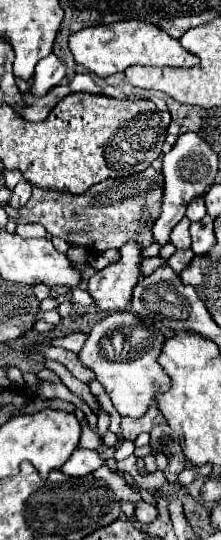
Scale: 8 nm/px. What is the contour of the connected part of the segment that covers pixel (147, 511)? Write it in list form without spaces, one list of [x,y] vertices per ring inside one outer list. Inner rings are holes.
[[[139,501],[137,505],[135,505],[135,521],[133,523],[151,523],[151,521],[155,521],[159,517],[159,511],[157,511],[157,507],[155,505],[151,505],[151,503],[145,503],[145,501]]]

